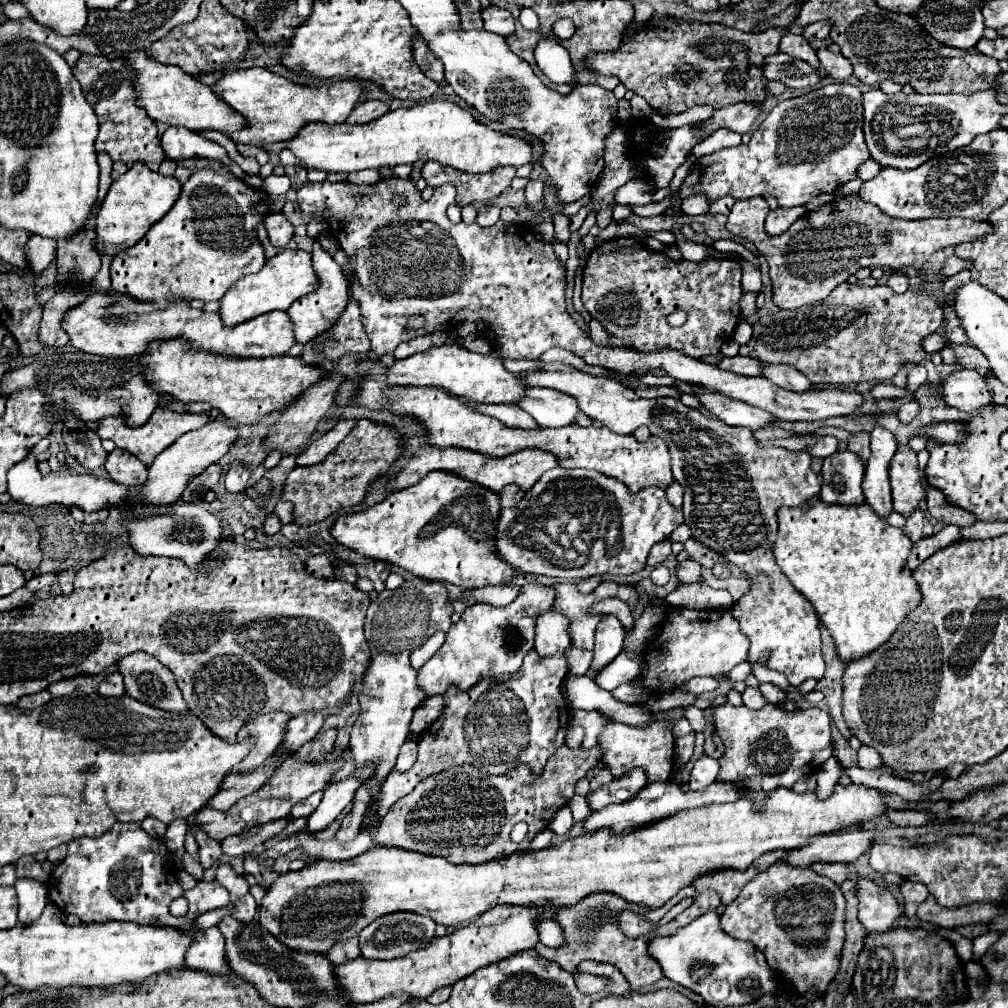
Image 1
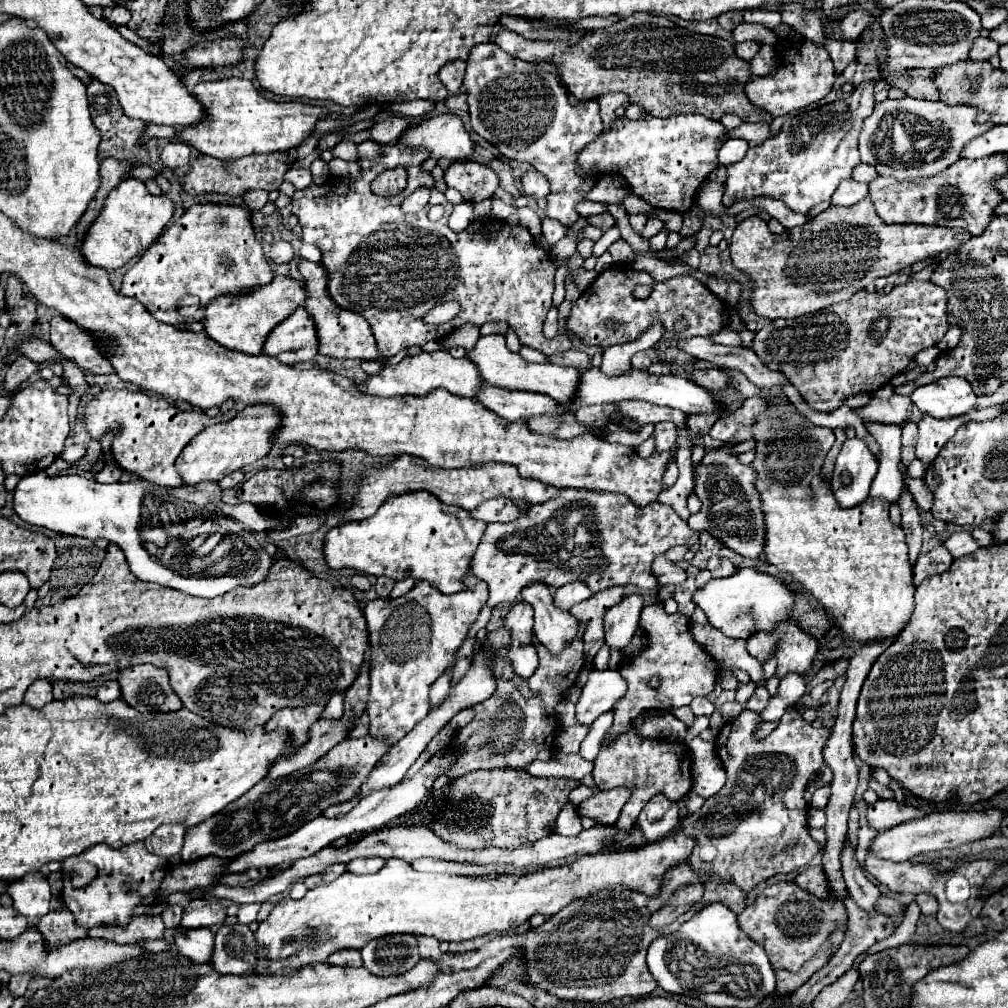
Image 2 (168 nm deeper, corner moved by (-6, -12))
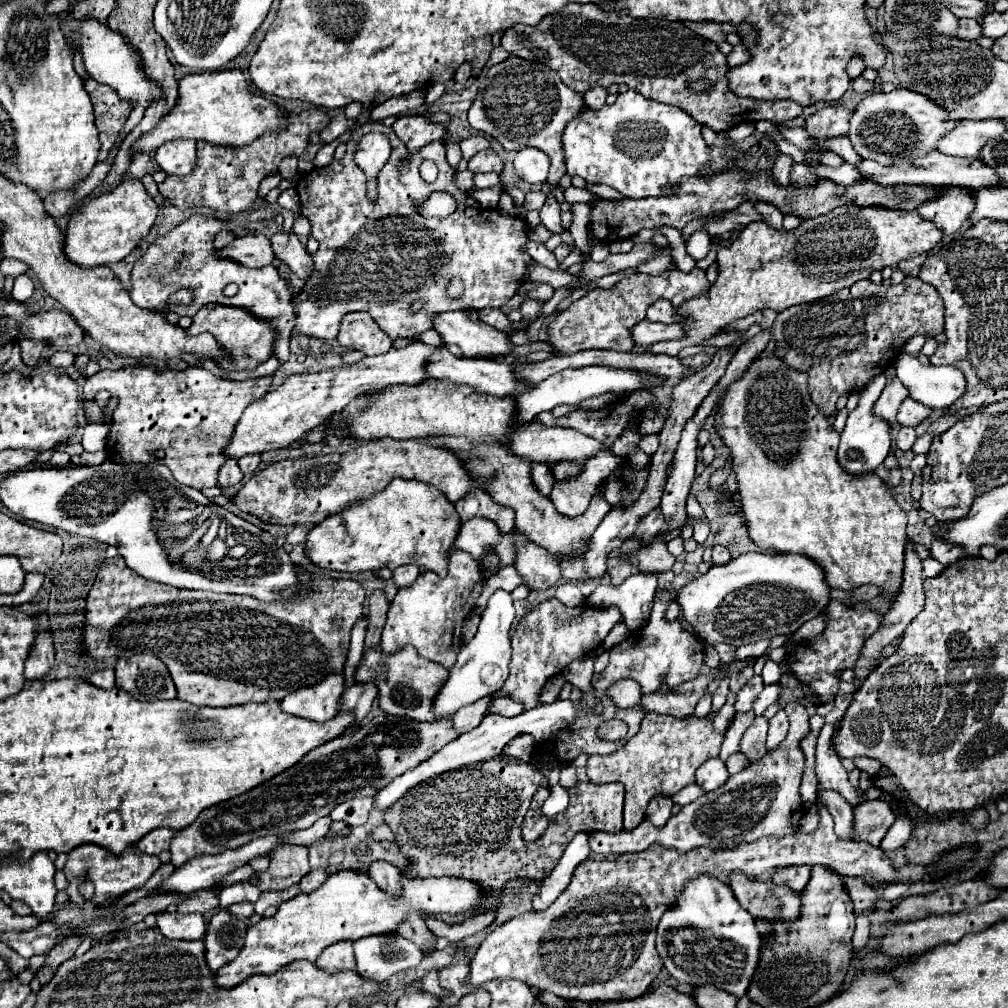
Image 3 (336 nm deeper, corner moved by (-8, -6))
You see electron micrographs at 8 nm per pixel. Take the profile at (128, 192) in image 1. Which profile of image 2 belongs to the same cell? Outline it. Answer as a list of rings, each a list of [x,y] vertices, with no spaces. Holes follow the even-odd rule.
[[[126,178],[122,180],[106,198],[106,206],[98,216],[98,222],[90,226],[90,238],[86,238],[86,246],[82,246],[84,260],[100,266],[108,272],[126,266],[132,258],[144,252],[166,228],[166,224],[174,216],[174,202],[170,198],[152,196],[142,180]]]

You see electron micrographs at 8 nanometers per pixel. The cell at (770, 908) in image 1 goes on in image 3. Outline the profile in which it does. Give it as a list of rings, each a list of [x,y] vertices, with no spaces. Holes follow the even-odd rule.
[[[742,872],[730,874],[730,888],[744,910],[762,920],[794,922],[800,910],[800,894],[772,882],[758,882]]]

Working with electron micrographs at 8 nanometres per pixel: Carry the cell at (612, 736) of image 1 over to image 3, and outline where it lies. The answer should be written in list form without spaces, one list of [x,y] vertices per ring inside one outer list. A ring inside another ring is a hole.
[[[651,712],[644,717],[639,731],[624,748],[608,756],[590,756],[586,762],[586,774],[592,784],[624,784],[624,830],[634,830],[640,820],[646,818],[646,806],[652,798],[674,796],[678,790],[694,782],[696,768],[704,760],[718,756],[722,738],[724,734],[714,730],[714,724],[708,716],[698,718],[692,714],[686,718],[676,718]],[[678,720],[682,720],[682,724],[678,724]],[[694,724],[700,724],[700,730]]]

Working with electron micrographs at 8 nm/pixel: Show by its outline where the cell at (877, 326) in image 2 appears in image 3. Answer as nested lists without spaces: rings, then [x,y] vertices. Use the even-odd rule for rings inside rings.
[[[906,276],[898,286],[894,284],[872,284],[870,280],[860,280],[850,288],[842,288],[840,292],[820,298],[816,302],[790,306],[778,314],[772,336],[776,340],[776,352],[786,360],[788,366],[802,370],[808,374],[808,392],[812,402],[830,416],[836,410],[836,400],[842,394],[856,394],[864,388],[874,376],[884,372],[886,364],[892,364],[904,342],[916,334],[940,334],[944,332],[944,306],[940,294],[924,284],[920,278]]]

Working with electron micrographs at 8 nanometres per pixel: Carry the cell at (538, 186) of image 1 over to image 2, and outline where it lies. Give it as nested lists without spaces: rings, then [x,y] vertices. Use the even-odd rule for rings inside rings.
[[[526,172],[522,176],[522,190],[526,196],[532,196],[536,200],[544,200],[548,196],[548,182],[538,172]]]

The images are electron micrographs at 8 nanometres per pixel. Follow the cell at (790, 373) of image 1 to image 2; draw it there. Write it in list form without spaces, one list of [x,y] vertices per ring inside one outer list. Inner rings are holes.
[[[690,338],[684,342],[684,350],[688,354],[694,354],[694,358],[706,360],[716,364],[718,368],[726,370],[740,370],[754,386],[758,388],[782,388],[790,380],[782,372],[774,372],[768,366],[764,366],[758,356],[744,346],[732,348],[732,346],[720,346],[710,342],[708,338]]]

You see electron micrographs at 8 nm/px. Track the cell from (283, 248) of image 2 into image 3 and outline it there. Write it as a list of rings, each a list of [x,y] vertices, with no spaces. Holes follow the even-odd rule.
[[[248,234],[248,236],[236,238],[222,250],[216,250],[216,256],[234,260],[248,268],[262,268],[262,266],[272,264],[272,260],[274,260],[270,240],[262,234]]]

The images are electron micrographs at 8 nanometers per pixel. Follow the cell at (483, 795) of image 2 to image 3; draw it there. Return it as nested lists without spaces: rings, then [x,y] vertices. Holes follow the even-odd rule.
[[[540,788],[534,798],[532,798],[532,808],[528,810],[524,824],[522,824],[522,836],[526,842],[536,840],[538,836],[542,836],[548,828],[548,816],[542,814],[542,804],[546,802],[546,798],[550,796],[548,788]]]

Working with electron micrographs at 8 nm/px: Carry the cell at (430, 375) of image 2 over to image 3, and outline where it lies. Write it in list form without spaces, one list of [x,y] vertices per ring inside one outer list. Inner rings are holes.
[[[412,342],[404,348],[390,348],[380,356],[366,356],[360,362],[344,366],[322,366],[314,364],[302,374],[290,376],[276,390],[270,390],[262,400],[252,402],[240,418],[230,446],[224,450],[226,458],[242,458],[246,454],[264,454],[270,450],[286,448],[302,434],[322,426],[334,414],[342,412],[354,398],[378,392],[392,384],[420,384],[426,376],[424,360],[432,352],[432,346]]]

